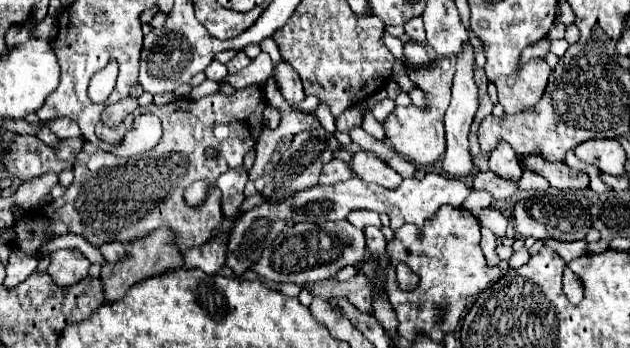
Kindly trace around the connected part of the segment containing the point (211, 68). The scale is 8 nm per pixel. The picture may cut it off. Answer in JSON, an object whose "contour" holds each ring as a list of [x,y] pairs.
{"contour":[[[214,61],[212,65],[208,65],[208,67],[204,69],[204,75],[206,75],[206,79],[214,79],[214,81],[220,81],[222,77],[226,77],[226,75],[228,75],[228,71],[226,71],[226,65],[222,65],[222,63]]]}

